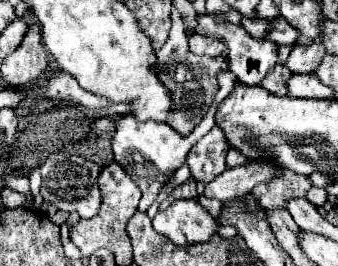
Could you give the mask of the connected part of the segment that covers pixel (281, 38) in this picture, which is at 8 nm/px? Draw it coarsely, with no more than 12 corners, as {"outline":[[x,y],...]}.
{"outline":[[284,17],[272,21],[268,39],[294,45],[300,33]]}

